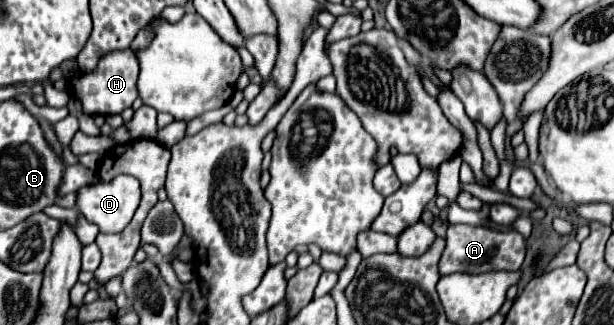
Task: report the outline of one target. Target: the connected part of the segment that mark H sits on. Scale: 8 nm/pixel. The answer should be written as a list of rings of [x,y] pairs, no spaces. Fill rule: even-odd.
[[[121,50],[111,52],[109,56],[103,56],[97,70],[79,78],[73,78],[69,82],[69,92],[75,92],[81,102],[83,110],[87,114],[121,114],[123,108],[131,106],[137,98],[137,74],[139,74],[139,62],[135,60],[135,52]]]

